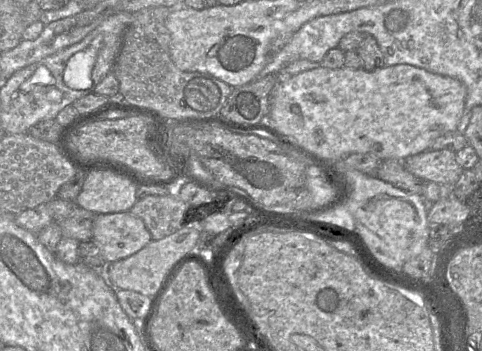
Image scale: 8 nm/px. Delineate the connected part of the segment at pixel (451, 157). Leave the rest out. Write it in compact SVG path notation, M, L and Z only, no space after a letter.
M448 149L427 150L402 162L419 179L444 185L454 185L464 170L457 161L456 153Z

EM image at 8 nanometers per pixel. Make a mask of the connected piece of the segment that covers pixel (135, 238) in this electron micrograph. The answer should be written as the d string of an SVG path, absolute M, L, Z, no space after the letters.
M130 211L95 214L92 240L107 263L125 259L152 240L144 222Z

